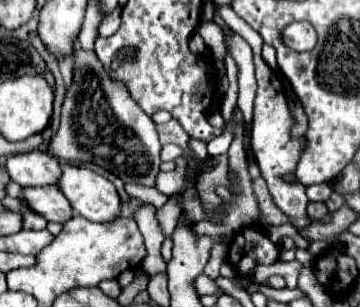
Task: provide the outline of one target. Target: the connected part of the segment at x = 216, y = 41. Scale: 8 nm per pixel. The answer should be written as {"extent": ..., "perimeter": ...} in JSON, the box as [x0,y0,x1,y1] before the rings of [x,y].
{"extent":[197,20,227,60],"perimeter":[[[209,20],[209,22],[201,22],[199,28],[197,28],[197,32],[203,36],[207,48],[211,50],[213,60],[223,60],[227,50],[225,50],[225,42],[223,42],[221,28],[213,20]]]}

